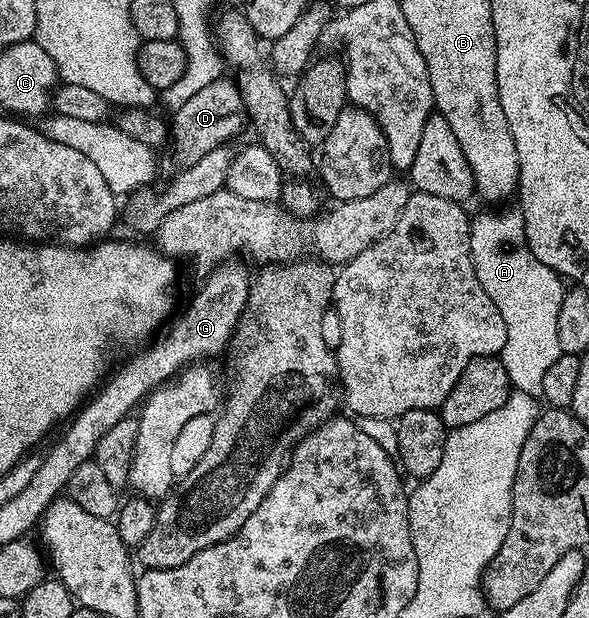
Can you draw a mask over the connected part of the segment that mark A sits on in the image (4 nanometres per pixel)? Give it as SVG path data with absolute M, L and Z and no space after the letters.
M518 210L475 215L470 222L470 253L484 294L496 302L496 310L506 317L506 341L500 359L504 370L508 370L510 383L517 391L541 397L544 374L556 358L564 355L556 334L564 295L563 277L532 254L526 241L524 218Z

